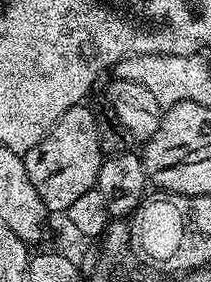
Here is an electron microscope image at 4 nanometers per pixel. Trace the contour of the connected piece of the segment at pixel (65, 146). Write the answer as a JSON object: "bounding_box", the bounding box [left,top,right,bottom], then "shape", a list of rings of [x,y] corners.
{"bounding_box":[23,105,105,213],"shape":[[[87,105],[69,109],[57,125],[53,125],[53,129],[49,129],[49,133],[23,156],[25,173],[29,173],[29,181],[33,181],[33,189],[37,189],[48,212],[65,213],[73,201],[95,187],[97,173],[105,158],[97,141],[98,124],[96,112],[91,112]]]}

